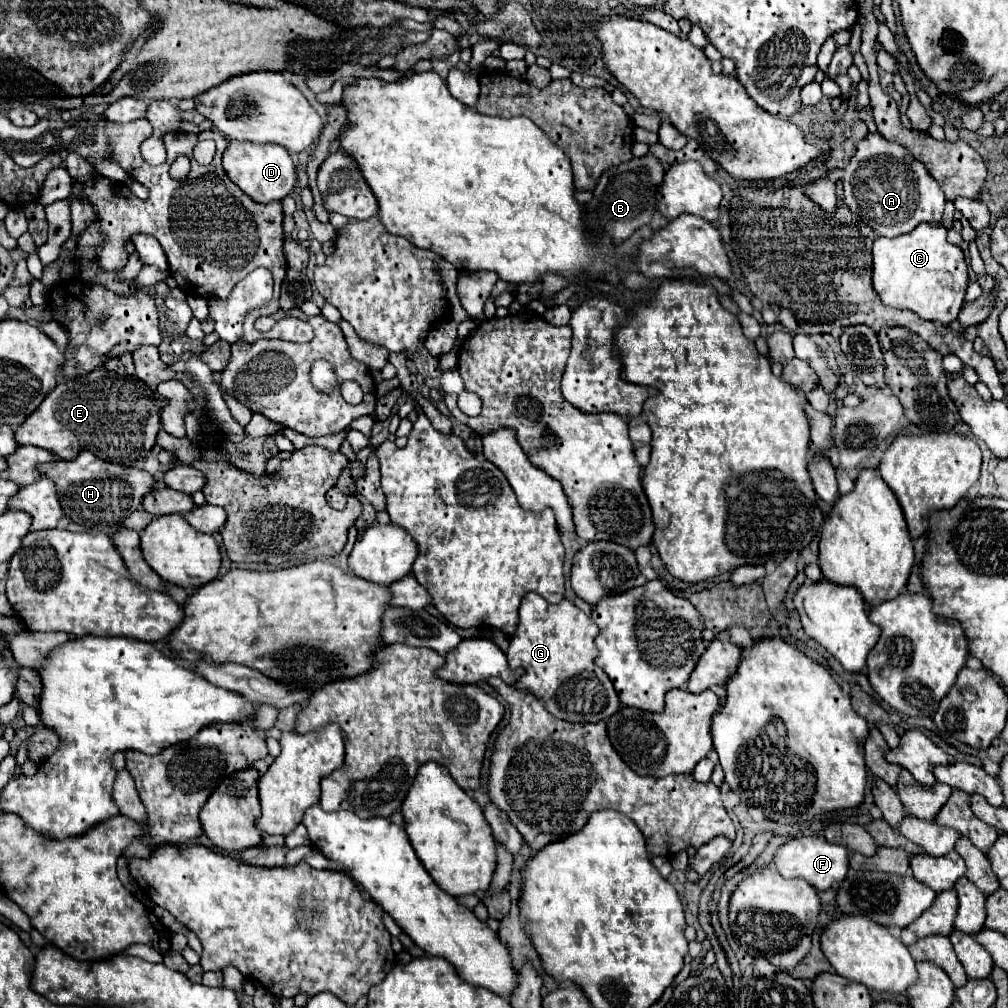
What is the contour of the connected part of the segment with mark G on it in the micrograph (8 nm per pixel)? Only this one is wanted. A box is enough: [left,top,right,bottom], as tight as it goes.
[507,592,619,722]

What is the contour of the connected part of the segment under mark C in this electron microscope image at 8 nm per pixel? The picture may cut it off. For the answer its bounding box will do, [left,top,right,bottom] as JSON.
[873,222,967,326]

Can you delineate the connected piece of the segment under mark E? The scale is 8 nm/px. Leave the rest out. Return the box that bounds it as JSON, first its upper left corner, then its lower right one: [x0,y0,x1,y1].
[15,368,161,466]

